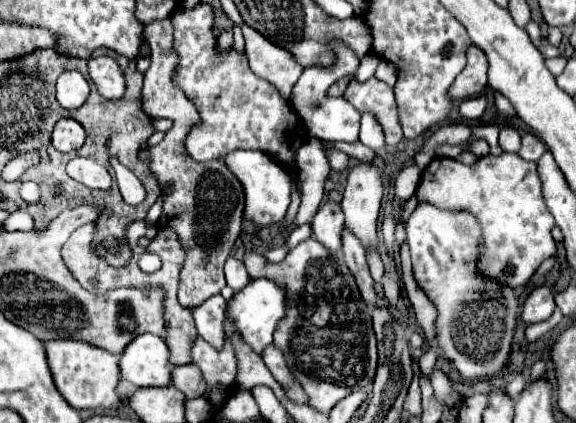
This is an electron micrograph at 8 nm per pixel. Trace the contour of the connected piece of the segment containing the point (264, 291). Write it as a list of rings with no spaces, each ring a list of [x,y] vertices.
[[[268,279],[250,281],[244,289],[234,293],[226,309],[226,317],[234,323],[240,339],[248,347],[252,347],[252,351],[258,355],[262,355],[264,349],[272,343],[272,333],[276,329],[276,323],[284,317],[284,313],[286,313],[286,295],[278,285],[274,285],[274,281]]]

